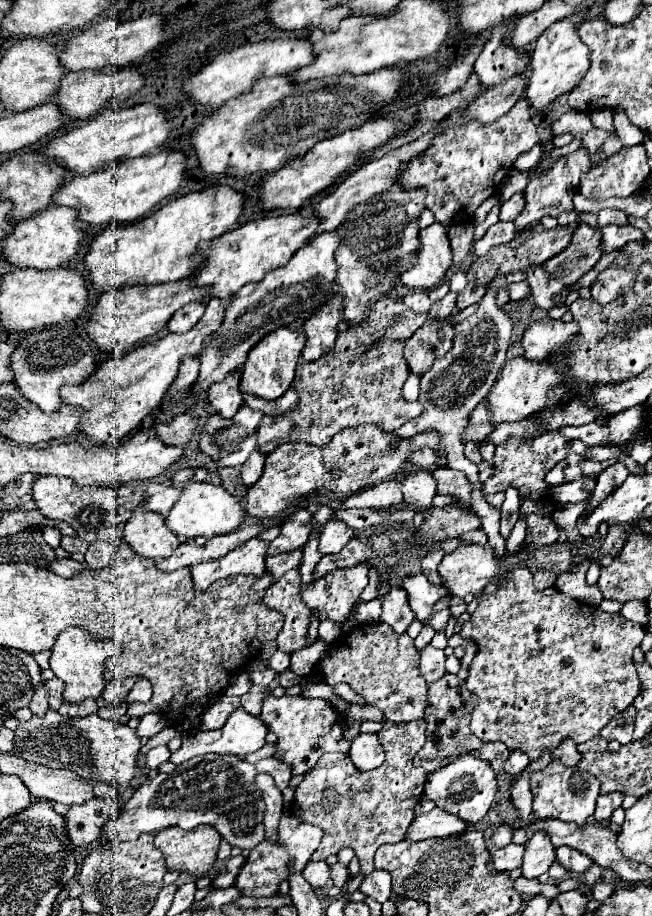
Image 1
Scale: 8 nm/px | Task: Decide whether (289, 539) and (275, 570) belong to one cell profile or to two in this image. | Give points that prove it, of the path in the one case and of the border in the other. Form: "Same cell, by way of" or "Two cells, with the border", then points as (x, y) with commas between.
Two cells, with the border (267, 555), (275, 556), (276, 554), (281, 554), (284, 552), (291, 552), (294, 550), (303, 549)

